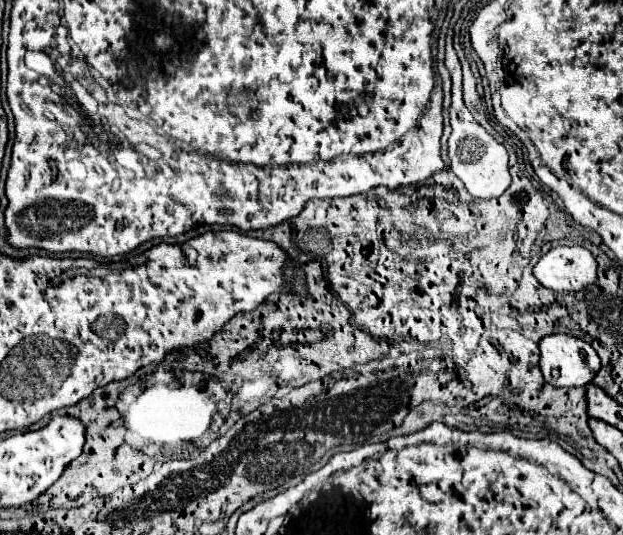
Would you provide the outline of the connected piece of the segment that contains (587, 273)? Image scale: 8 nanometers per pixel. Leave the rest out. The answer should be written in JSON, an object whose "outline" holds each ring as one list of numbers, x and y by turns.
{"outline":[[557,246,535,264,533,276,553,292,581,292,597,284,597,262,583,246]]}

